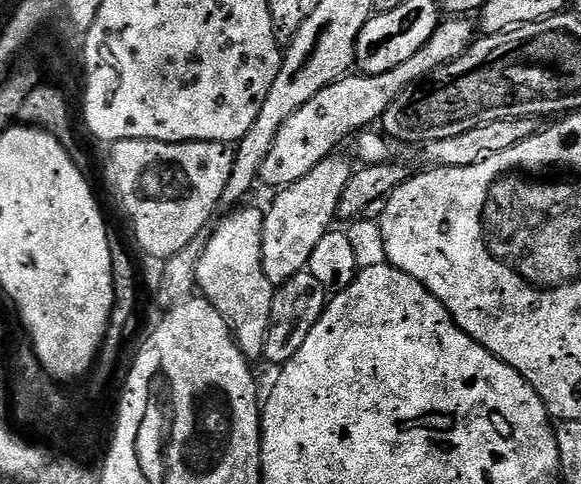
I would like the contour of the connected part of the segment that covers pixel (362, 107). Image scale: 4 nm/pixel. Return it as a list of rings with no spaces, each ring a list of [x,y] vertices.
[[[454,16],[446,21],[443,21],[436,28],[432,40],[428,40],[428,44],[424,44],[424,48],[420,48],[420,52],[416,52],[416,56],[404,60],[404,64],[396,64],[396,68],[392,68],[392,72],[380,72],[379,74],[351,73],[345,78],[338,79],[328,88],[324,88],[324,92],[316,92],[316,96],[312,96],[312,100],[308,100],[308,104],[304,104],[304,108],[296,108],[296,112],[292,112],[292,116],[288,116],[288,120],[284,120],[284,124],[280,124],[280,130],[276,132],[276,138],[272,140],[272,146],[268,148],[268,152],[264,156],[262,167],[258,172],[261,185],[285,188],[296,184],[296,180],[304,180],[304,176],[308,176],[308,172],[312,172],[312,168],[316,168],[316,164],[320,164],[325,158],[331,157],[337,151],[334,149],[342,141],[343,145],[359,130],[373,127],[381,119],[382,113],[390,107],[392,100],[396,100],[396,96],[400,96],[400,92],[404,92],[415,82],[423,81],[435,70],[459,58],[470,46],[470,43],[475,41],[476,30],[474,34],[473,28],[466,23],[469,21],[462,16]]]

